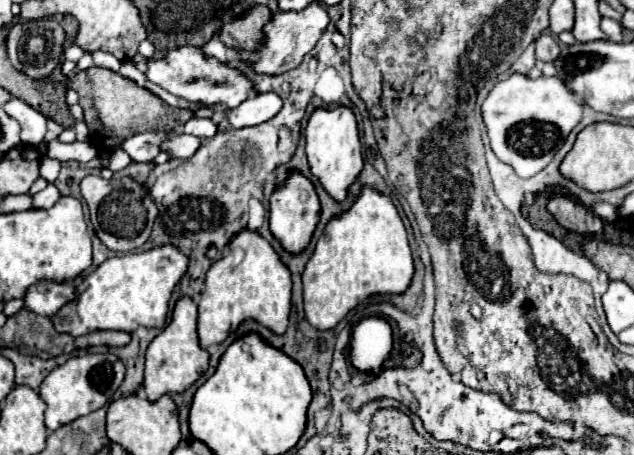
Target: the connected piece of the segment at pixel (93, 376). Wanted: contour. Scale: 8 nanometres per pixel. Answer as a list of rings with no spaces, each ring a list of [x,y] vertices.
[[[94,353],[82,357],[70,357],[64,365],[48,373],[40,385],[40,397],[46,403],[46,427],[50,431],[84,417],[102,405],[110,403],[116,389],[122,385],[126,375],[124,363],[112,353]]]

